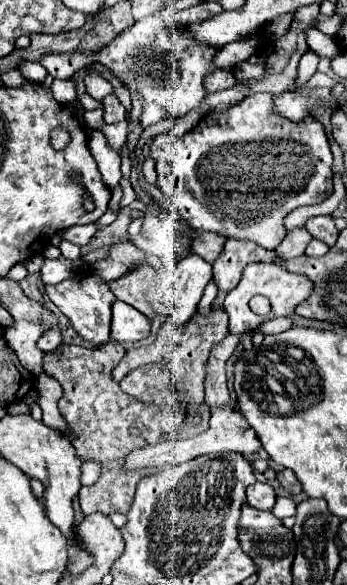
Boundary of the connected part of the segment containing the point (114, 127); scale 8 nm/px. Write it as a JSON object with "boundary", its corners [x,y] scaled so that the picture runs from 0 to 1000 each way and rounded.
{"boundary":[[[340,209],[340,212],[300,212],[294,215],[277,215],[300,226],[305,232],[305,243],[323,256],[334,256],[340,263],[363,253],[363,232],[369,232],[369,219],[363,219],[363,209]]]}

